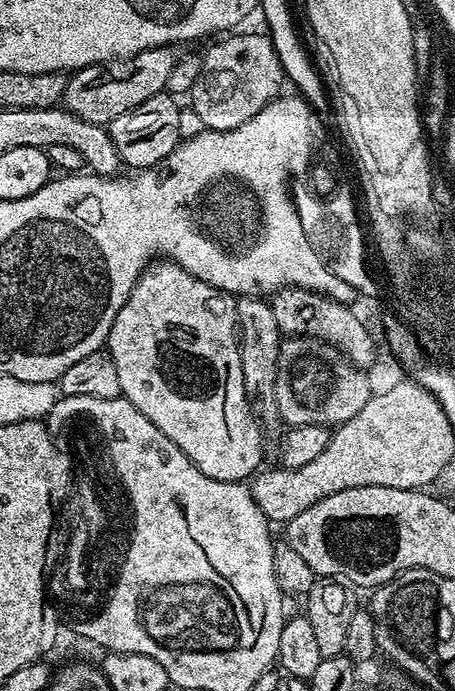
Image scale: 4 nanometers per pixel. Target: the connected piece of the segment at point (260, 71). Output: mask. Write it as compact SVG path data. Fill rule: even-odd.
M243 32L217 39L220 41L208 53L203 53L201 73L190 91L197 118L204 123L201 125L205 129L213 132L225 132L242 126L281 95L283 88L280 87L286 84L284 68L280 65L271 36Z

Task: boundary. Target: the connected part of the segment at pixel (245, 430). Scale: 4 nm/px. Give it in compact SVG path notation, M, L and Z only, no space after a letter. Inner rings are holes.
M160 263L149 267L141 276L140 281L129 294L128 301L122 306L122 310L118 310L118 314L110 326L106 350L114 358L114 366L118 366L118 382L122 382L123 399L138 406L138 410L142 410L142 414L146 414L146 418L150 418L150 422L154 422L154 426L158 426L158 430L162 430L162 434L166 434L166 438L170 438L170 442L174 442L174 446L178 446L178 450L182 450L182 454L186 454L186 458L190 458L190 462L194 462L194 466L198 466L198 470L202 470L202 474L215 480L247 481L261 467L260 455L264 452L264 444L260 441L261 425L254 415L254 408L248 405L250 397L244 389L242 362L236 333L238 325L233 301L220 289L202 282L197 276L190 275L185 268L179 268L176 263Z

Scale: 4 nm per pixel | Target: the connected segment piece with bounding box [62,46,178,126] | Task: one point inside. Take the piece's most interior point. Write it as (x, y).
(97, 94)

